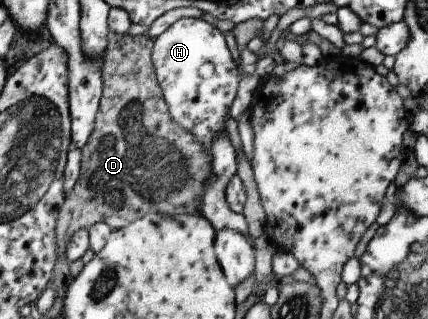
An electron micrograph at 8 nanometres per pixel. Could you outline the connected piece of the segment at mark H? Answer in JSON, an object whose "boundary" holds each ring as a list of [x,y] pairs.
{"boundary":[[[192,17],[180,19],[154,40],[152,60],[154,72],[169,108],[170,118],[199,139],[210,154],[210,145],[216,134],[222,131],[227,133],[224,122],[230,112],[241,78],[237,73],[238,66],[233,61],[224,33],[202,19]]]}

